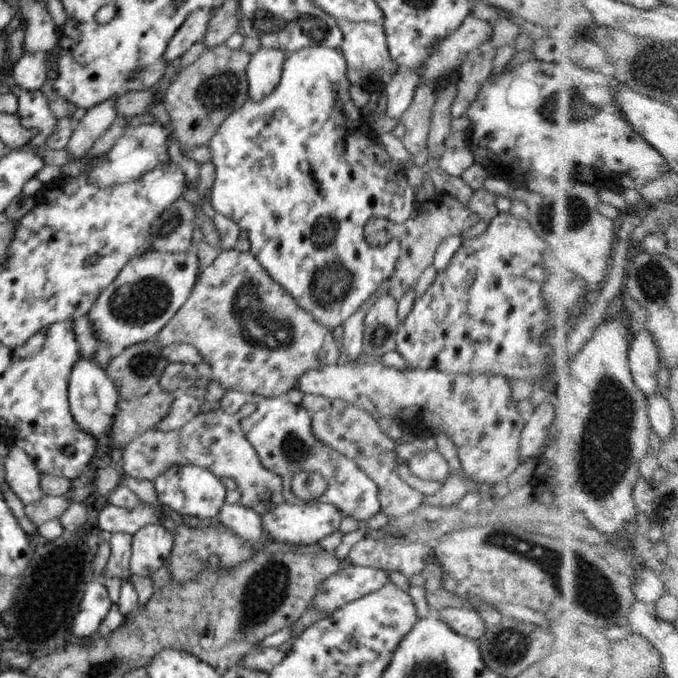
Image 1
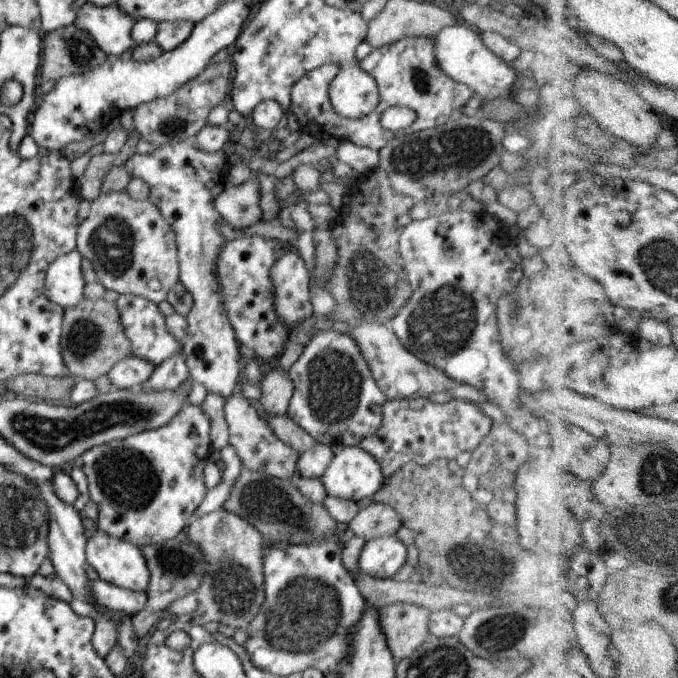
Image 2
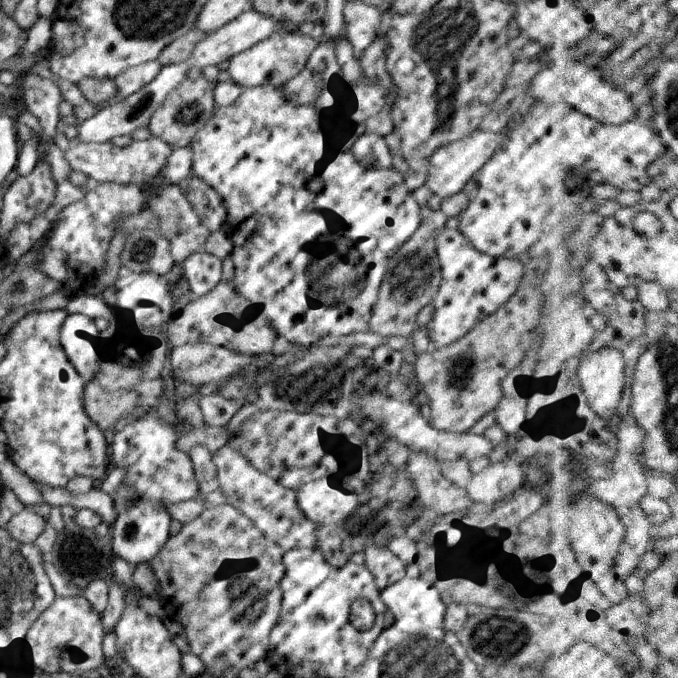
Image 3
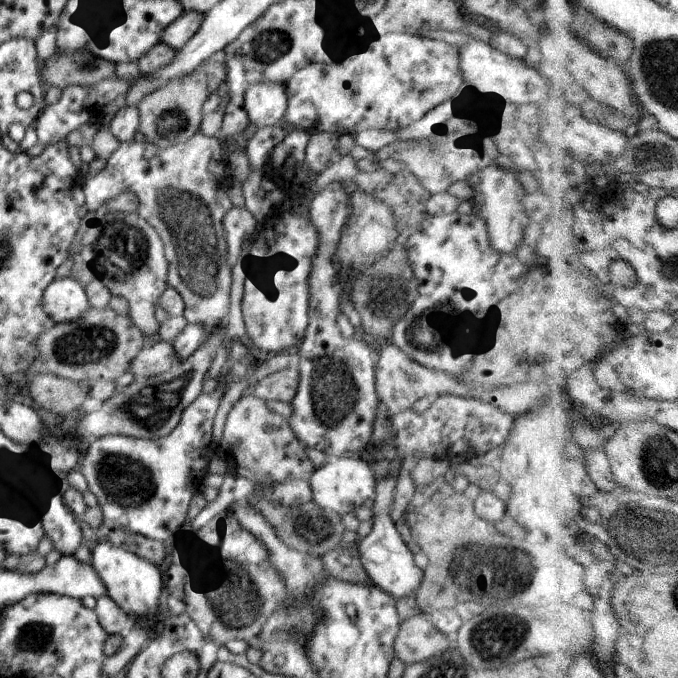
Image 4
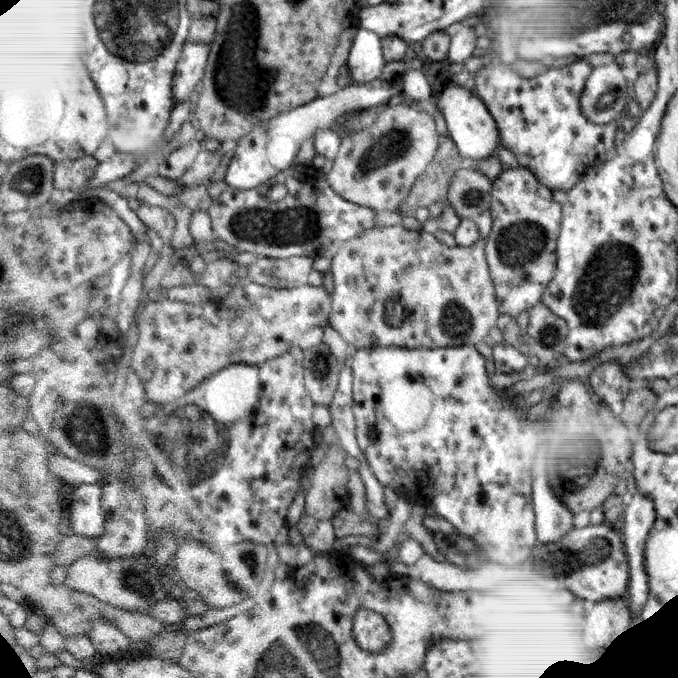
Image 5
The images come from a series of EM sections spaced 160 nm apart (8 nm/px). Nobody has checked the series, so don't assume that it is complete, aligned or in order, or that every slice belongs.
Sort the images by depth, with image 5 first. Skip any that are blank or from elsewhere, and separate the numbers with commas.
5, 1, 3, 4, 2

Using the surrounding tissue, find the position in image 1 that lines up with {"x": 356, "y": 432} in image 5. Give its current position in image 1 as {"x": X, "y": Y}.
{"x": 389, "y": 247}

